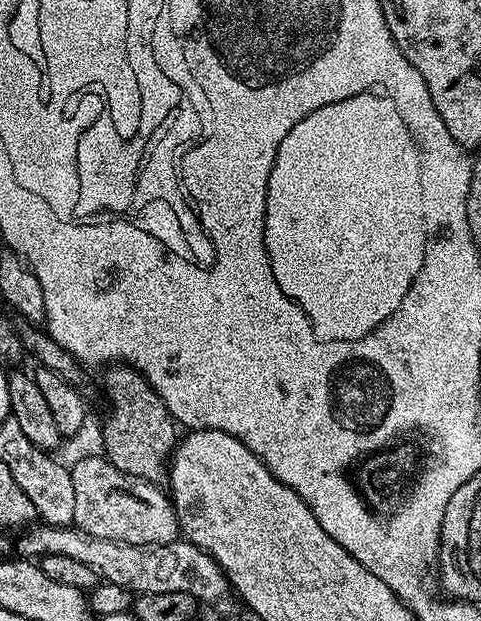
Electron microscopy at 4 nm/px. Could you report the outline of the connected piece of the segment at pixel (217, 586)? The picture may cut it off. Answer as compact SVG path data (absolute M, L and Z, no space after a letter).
M41 521L27 526L18 539L17 554L22 557L60 555L72 557L82 565L88 565L98 574L99 580L120 585L124 590L144 593L192 593L199 604L218 603L232 588L222 572L222 566L197 545L179 537L164 545L128 545L124 541L112 541L92 537L77 527L53 527Z

